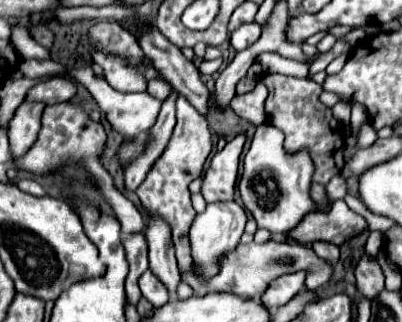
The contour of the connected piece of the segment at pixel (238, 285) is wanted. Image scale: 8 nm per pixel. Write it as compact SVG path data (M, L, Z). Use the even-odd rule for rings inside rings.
M267 242L267 244L239 244L239 248L235 252L231 252L231 256L227 256L227 260L221 264L221 270L219 274L209 280L207 284L199 284L199 280L195 280L195 276L185 274L183 280L187 284L193 286L195 294L209 294L209 292L231 292L231 294L237 294L237 296L243 296L243 298L259 298L267 284L277 278L277 276L283 276L283 274L289 274L289 272L299 272L299 270L307 270L307 280L305 280L305 288L309 290L317 290L321 286L325 286L329 280L331 280L331 274L333 274L333 268L329 262L321 260L311 246L305 246L305 244L289 244L289 242Z

